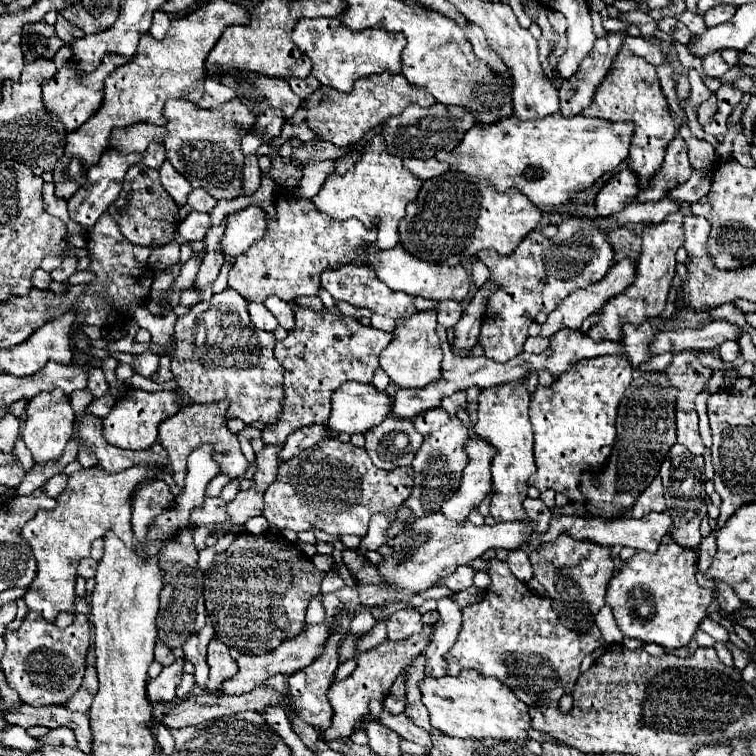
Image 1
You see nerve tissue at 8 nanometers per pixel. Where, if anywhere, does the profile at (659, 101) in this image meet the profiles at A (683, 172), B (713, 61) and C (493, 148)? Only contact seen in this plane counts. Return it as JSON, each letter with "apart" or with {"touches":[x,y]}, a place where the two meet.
{"A":{"touches":[660,165]},"B":"apart","C":{"touches":[615,121]}}

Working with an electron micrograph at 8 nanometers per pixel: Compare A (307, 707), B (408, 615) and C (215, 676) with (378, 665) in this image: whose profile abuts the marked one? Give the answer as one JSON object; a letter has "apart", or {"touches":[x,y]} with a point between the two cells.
{"A":{"touches":[329,706]},"B":{"touches":[406,637]},"C":"apart"}

